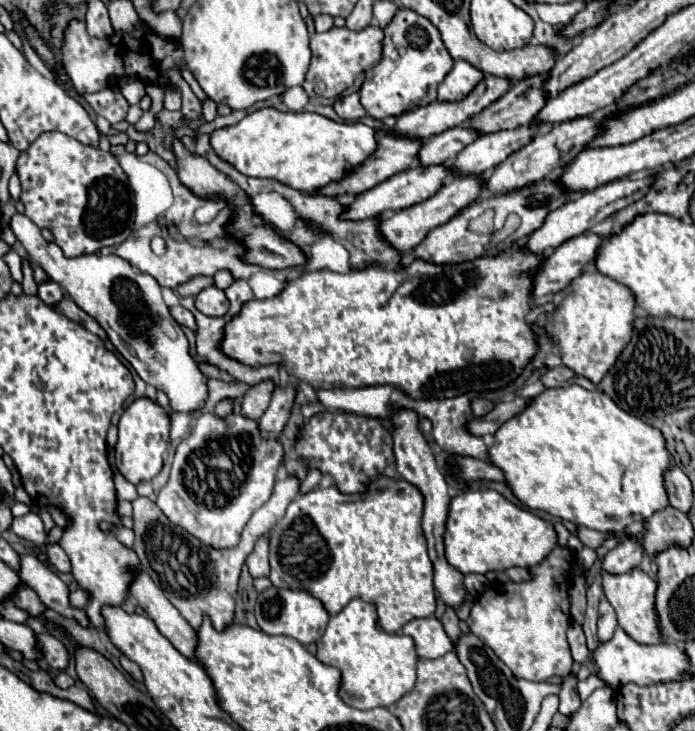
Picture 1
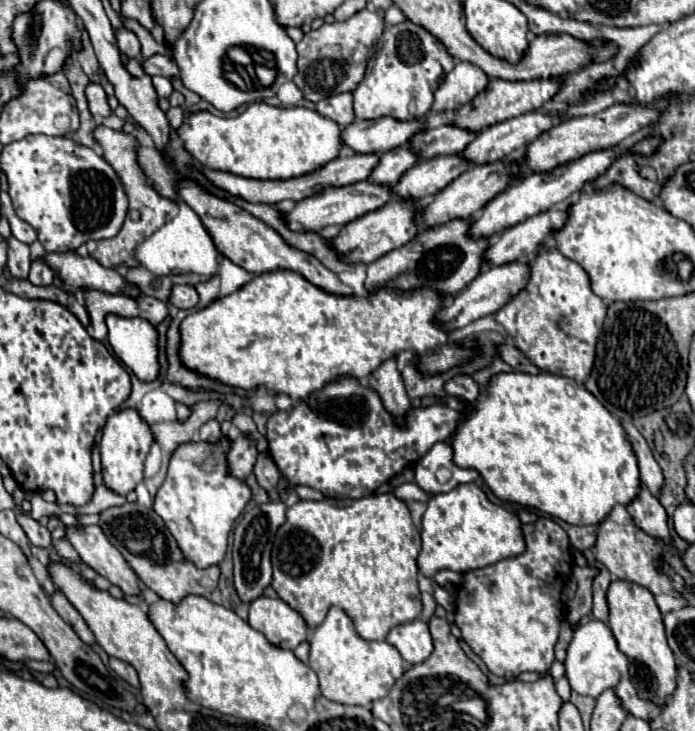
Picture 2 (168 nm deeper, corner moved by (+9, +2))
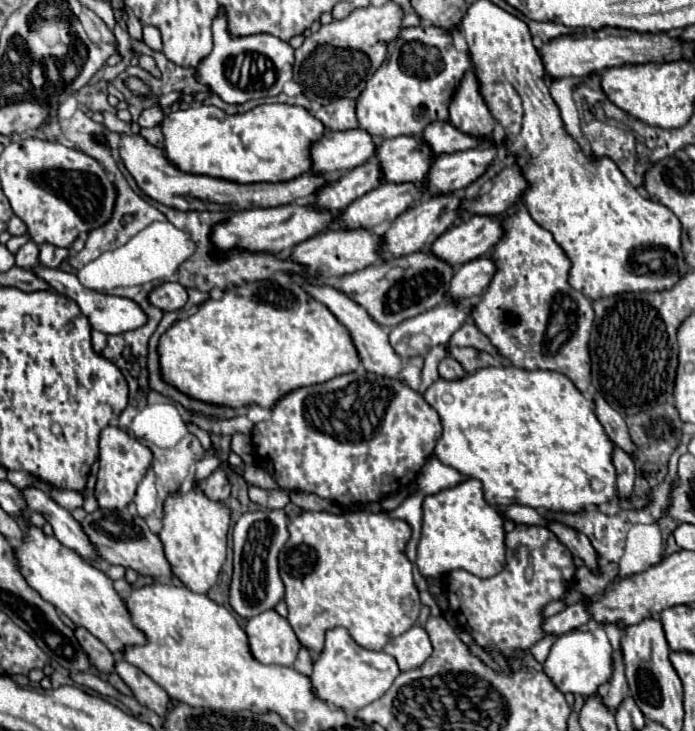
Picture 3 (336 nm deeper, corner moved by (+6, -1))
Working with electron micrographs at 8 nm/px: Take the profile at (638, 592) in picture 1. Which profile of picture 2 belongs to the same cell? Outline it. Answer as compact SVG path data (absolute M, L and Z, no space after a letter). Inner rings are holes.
M616 578L608 588L608 608L608 626L616 636L618 648L630 660L630 680L634 682L638 696L646 700L656 700L658 704L666 704L676 686L676 660L666 642L662 614L654 602L654 596L648 588L636 582Z

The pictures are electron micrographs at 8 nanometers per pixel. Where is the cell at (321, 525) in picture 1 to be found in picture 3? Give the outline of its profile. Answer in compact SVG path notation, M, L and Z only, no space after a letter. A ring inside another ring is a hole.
M305 511L291 519L289 539L279 553L279 573L285 583L285 603L289 609L287 621L295 631L301 647L311 653L323 651L325 633L333 627L345 627L349 635L365 649L381 651L387 641L411 629L419 617L421 601L413 583L413 565L405 557L405 543L411 537L411 527L401 519L391 519L385 513L351 511L343 515Z

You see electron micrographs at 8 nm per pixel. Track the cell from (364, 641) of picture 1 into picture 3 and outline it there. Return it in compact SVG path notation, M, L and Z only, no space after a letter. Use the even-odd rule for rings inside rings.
M335 627L335 629L327 631L325 647L317 657L317 663L313 665L311 683L317 689L319 699L323 699L325 703L331 703L343 711L353 713L353 711L363 709L365 705L381 699L397 675L399 675L399 667L397 667L395 657L387 655L385 651L363 649L351 639L347 629Z

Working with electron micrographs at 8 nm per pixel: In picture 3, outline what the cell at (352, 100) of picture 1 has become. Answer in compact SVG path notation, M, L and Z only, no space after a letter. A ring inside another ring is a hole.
M337 99L319 111L313 113L325 129L329 131L349 131L357 129L357 117L355 117L355 101L353 99Z

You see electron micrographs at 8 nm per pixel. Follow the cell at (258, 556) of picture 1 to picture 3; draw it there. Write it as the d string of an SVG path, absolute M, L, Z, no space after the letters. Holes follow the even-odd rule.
M283 509L273 511L253 511L239 517L233 527L233 579L229 587L229 603L237 615L251 619L263 611L275 609L285 597L285 587L279 577L277 555L285 545L287 533L287 515Z

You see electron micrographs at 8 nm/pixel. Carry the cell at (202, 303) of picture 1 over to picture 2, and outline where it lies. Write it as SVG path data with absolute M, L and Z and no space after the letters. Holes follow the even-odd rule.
M174 286L170 294L170 304L176 308L194 308L198 306L200 298L194 286Z

